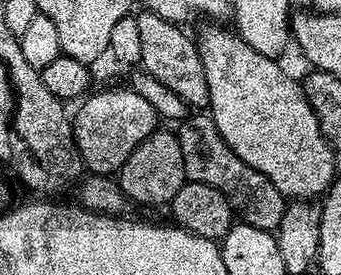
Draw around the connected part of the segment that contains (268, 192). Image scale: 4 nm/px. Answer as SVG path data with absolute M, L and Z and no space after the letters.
M191 113L179 126L182 127L177 127L176 133L180 140L180 153L184 156L187 179L219 190L230 201L235 215L252 228L277 231L288 202L276 188L276 184L272 184L268 176L260 176L256 168L248 168L248 164L244 164L244 160L240 160L240 156L236 156L232 148L228 148L209 113Z

